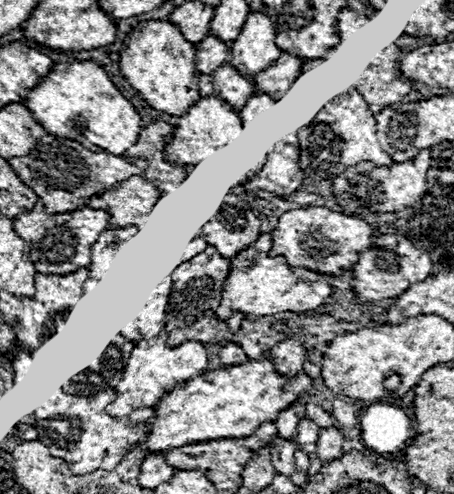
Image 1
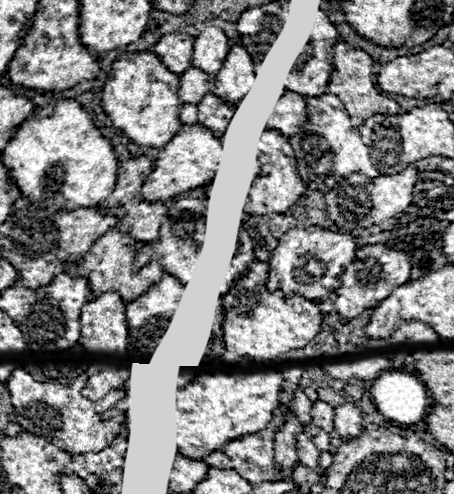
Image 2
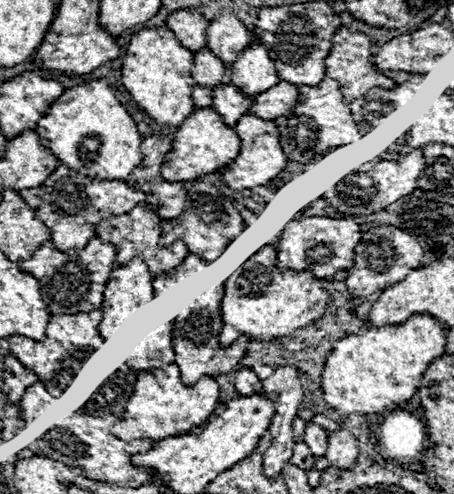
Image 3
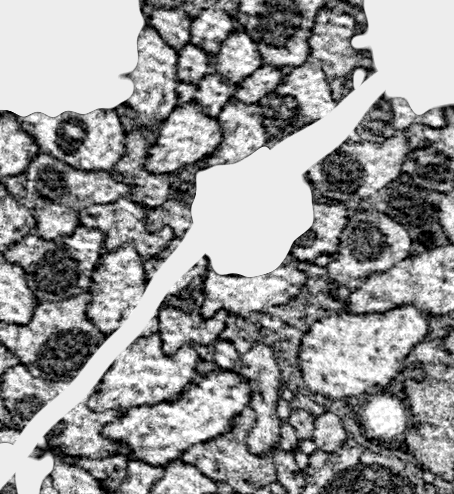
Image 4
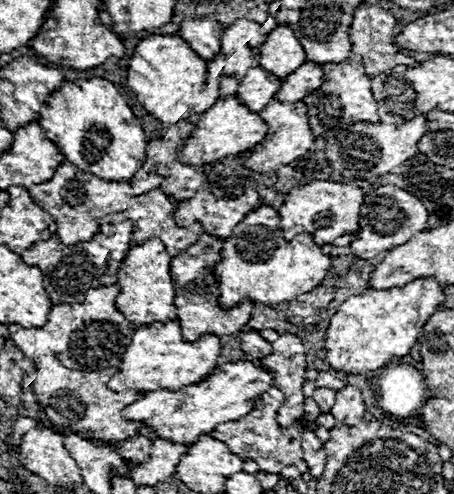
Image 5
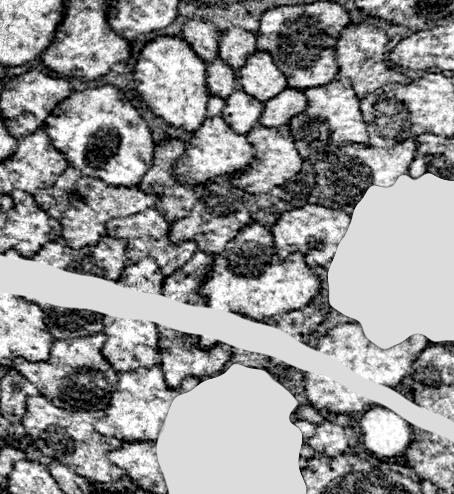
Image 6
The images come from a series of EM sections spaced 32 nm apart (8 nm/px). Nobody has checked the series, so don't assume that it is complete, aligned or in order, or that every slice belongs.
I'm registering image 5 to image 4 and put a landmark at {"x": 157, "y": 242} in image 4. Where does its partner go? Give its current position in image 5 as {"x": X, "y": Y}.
{"x": 187, "y": 237}

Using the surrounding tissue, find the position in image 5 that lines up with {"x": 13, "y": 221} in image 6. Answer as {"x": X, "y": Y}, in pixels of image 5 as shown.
{"x": 7, "y": 218}

